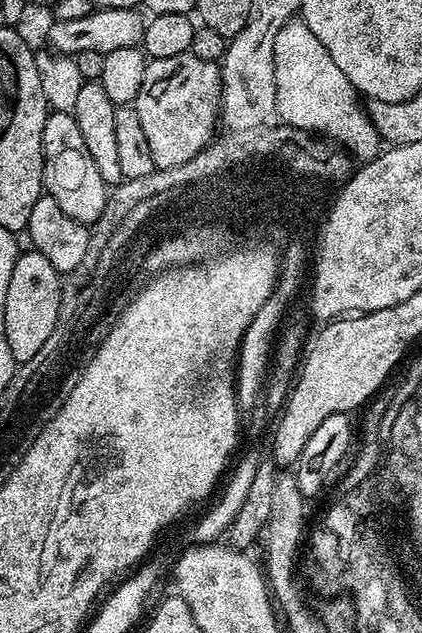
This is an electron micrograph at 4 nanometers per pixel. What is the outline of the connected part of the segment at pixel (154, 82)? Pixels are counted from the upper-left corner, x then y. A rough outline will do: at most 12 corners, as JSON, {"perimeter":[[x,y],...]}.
{"perimeter":[[146,63],[135,107],[157,169],[182,166],[219,124],[220,67]]}

